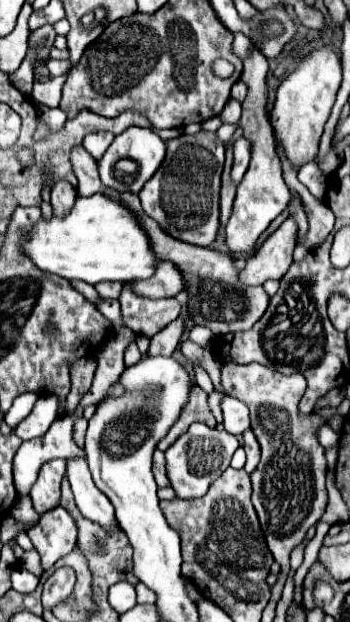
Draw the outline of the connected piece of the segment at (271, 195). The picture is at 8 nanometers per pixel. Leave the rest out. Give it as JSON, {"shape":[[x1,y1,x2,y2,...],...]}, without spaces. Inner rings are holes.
{"shape":[[255,48,253,54,245,60,243,74,241,74,241,80,249,86,249,94,243,102,243,116,239,120,239,126,243,128,243,136,251,140,253,158,251,158,249,170,245,172,245,176,237,188,233,212,231,212,231,218,225,226,225,244,227,244,227,250,231,254,235,254,235,252,251,254,255,250,259,236,285,210,285,206,291,200,291,192,283,180,281,160,277,158,277,152,275,152,273,126,271,126,269,114,265,110,265,104,267,104,267,86,265,86,267,70,269,70,267,58]]}

